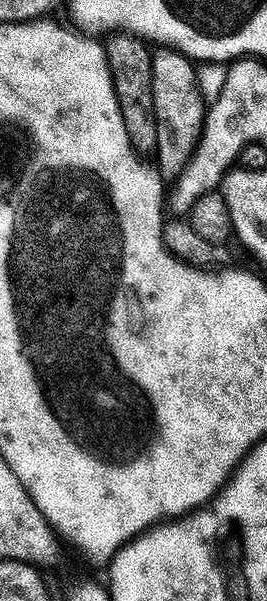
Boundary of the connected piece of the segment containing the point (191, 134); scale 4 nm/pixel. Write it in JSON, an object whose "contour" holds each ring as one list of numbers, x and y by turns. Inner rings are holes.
{"contour":[[172,48,172,54,164,58,154,58,154,113,158,119,158,156,157,167,167,181,177,181,182,172,190,165,194,151,202,140,202,129,206,126,208,100,198,81,195,61],[180,78,180,96,178,96]]}

